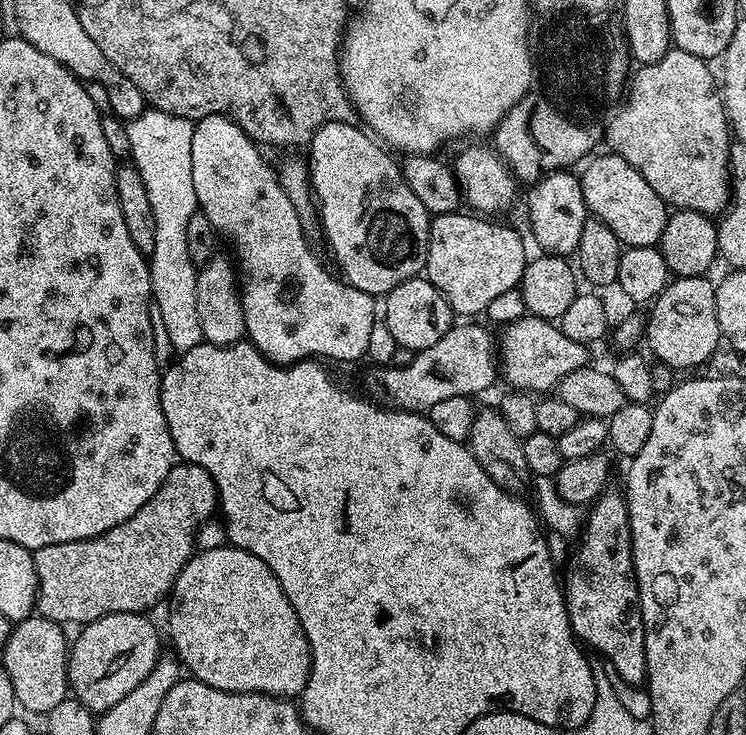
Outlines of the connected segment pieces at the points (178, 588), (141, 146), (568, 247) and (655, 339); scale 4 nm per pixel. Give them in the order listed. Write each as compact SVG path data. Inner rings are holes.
M231 546L205 548L197 551L188 559L186 566L178 574L176 585L172 587L170 593L171 600L172 605L168 608L168 636L172 639L173 646L176 647L174 652L181 665L187 671L189 668L192 671L189 673L195 679L206 682L206 686L214 686L218 690L226 690L227 692L261 692L267 696L296 698L304 691L306 682L310 678L310 670L312 669L312 651L308 645L306 634L300 625L298 614L294 614L294 606L290 606L290 602L286 598L278 578L274 578L270 566L266 566L266 562L262 562L262 558L258 558L241 548L233 548Z
M148 106L138 118L127 121L128 152L131 163L135 164L142 182L146 186L146 195L150 197L150 206L154 210L154 250L150 257L148 273L152 279L152 302L158 324L164 327L164 336L176 354L194 350L194 346L205 343L202 334L202 322L198 322L198 294L196 293L197 265L190 258L186 247L186 225L196 211L194 178L190 171L190 138L194 138L193 121L166 114L162 110Z
M565 170L562 172L551 172L548 176L536 181L527 189L528 191L528 224L532 227L532 236L541 244L543 251L549 256L571 257L578 246L578 238L582 238L582 226L590 218L586 198L582 198L582 186L580 177L575 171Z
M707 275L673 279L650 305L652 313L647 313L646 316L646 344L652 347L653 357L656 355L662 363L669 364L672 368L696 368L699 364L706 363L715 354L716 347L722 344L716 309L716 284L708 279Z

